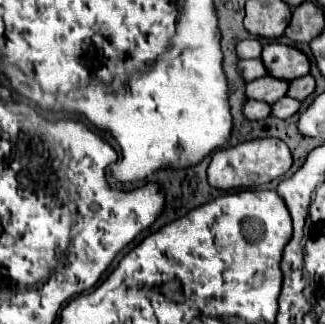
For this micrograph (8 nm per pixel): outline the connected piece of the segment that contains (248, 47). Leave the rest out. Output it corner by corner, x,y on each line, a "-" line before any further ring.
248,38
248,40
238,42
236,52
238,52
238,56
240,56
240,58
260,58
262,44
260,44
256,38

